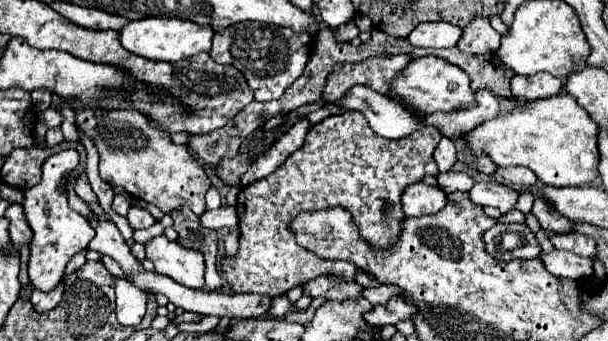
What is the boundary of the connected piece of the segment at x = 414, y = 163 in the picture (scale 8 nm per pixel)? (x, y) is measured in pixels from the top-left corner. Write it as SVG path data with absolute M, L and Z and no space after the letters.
M342 113L342 115L330 115L322 123L312 125L308 131L308 137L304 145L292 153L282 167L274 171L274 175L268 175L248 187L244 187L238 193L238 217L240 217L240 249L234 259L234 263L228 265L226 271L226 259L222 259L222 269L236 293L258 293L258 295L284 295L296 285L304 285L320 275L338 275L344 281L354 281L354 275L362 269L348 261L326 261L316 257L312 251L300 247L296 243L296 237L290 229L292 221L302 213L314 213L322 209L342 207L352 217L354 223L360 225L362 239L376 251L390 251L394 243L398 243L402 233L402 223L406 219L402 211L400 197L406 187L422 181L426 175L438 177L438 167L432 157L436 145L440 143L442 133L434 127L426 127L422 131L412 133L404 139L384 139L372 131L366 117L360 113Z

